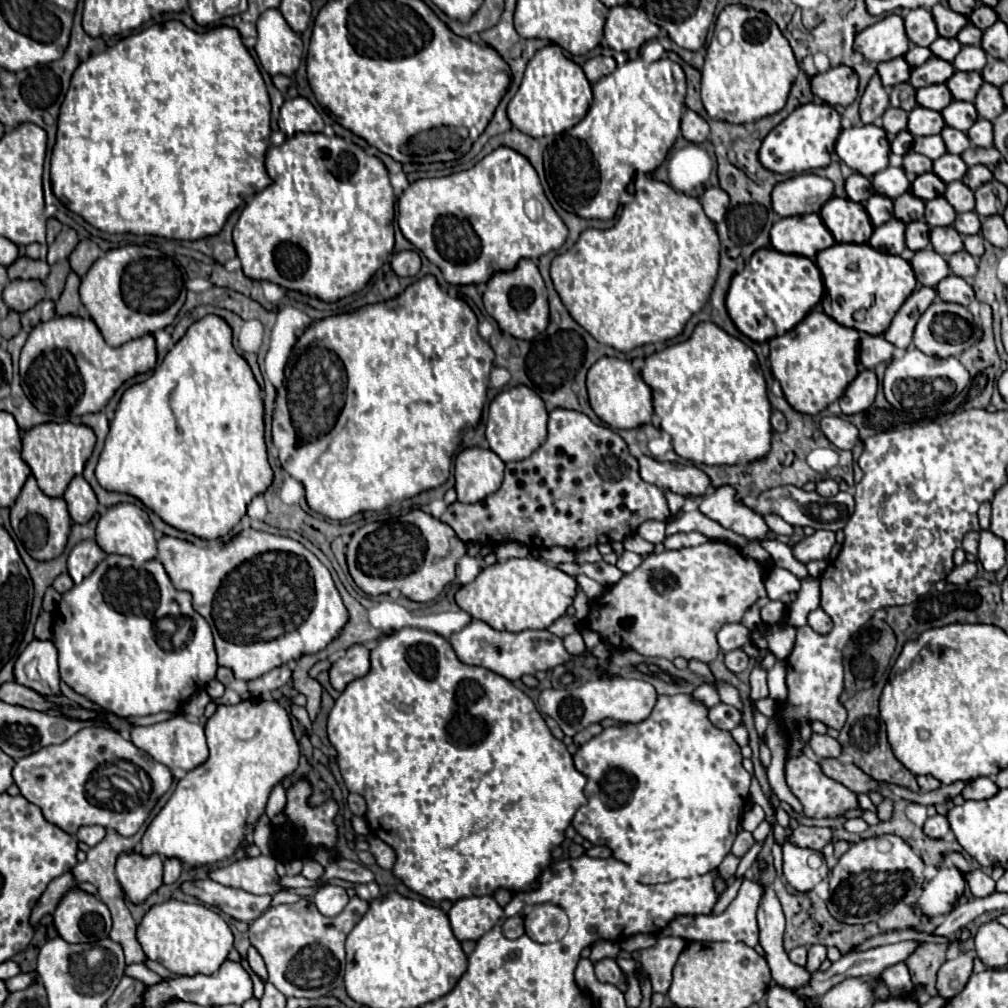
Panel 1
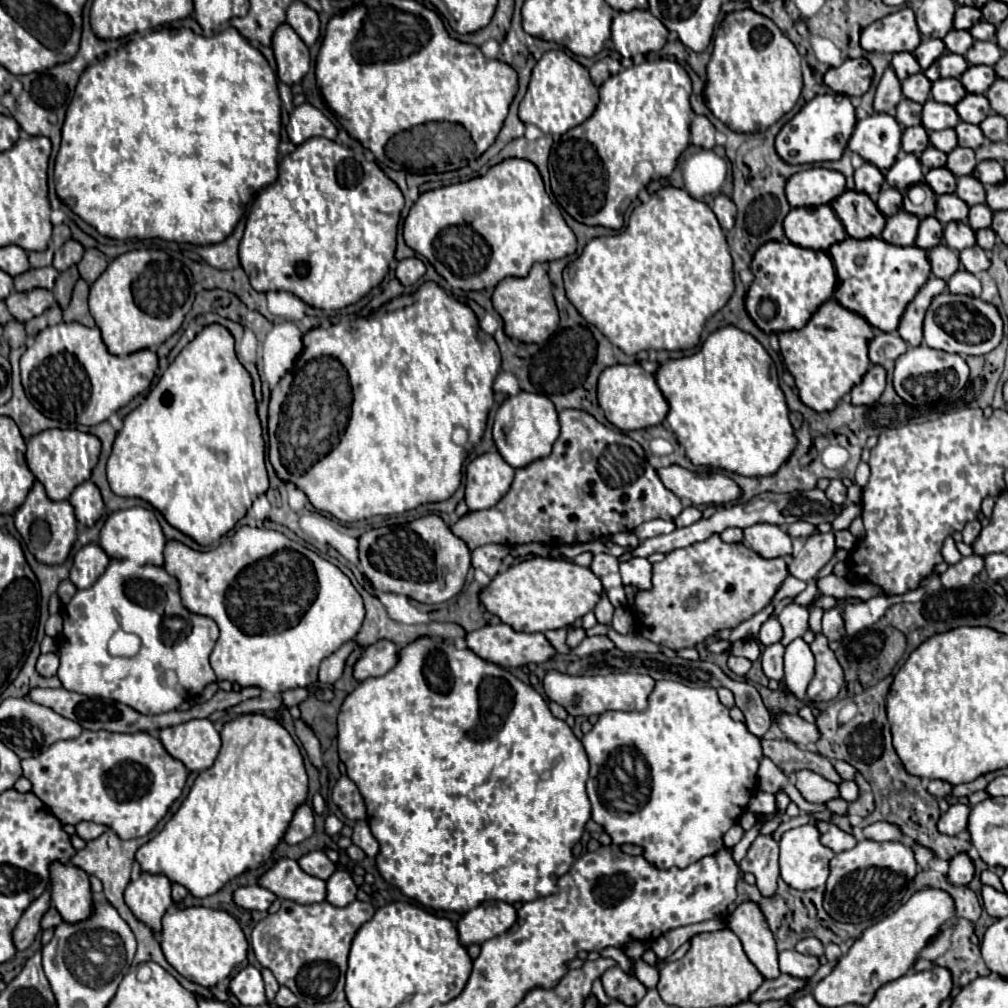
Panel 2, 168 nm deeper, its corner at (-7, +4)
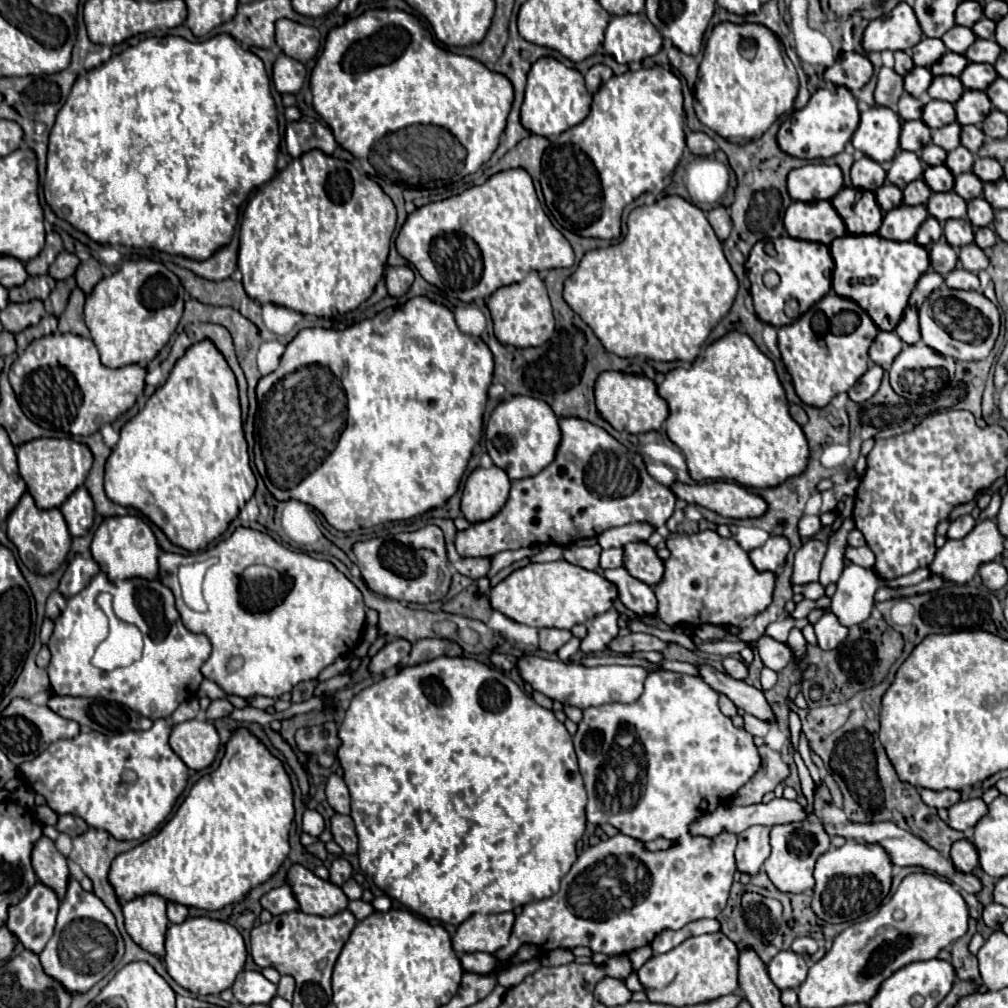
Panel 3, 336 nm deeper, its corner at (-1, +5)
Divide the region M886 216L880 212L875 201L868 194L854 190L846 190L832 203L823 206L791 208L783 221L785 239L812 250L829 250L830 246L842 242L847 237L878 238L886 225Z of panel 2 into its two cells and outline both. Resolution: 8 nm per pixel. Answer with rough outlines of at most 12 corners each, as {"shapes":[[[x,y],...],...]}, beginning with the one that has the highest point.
{"shapes":[[[847,189],[831,205],[848,237],[881,237],[887,218]],[[831,203],[791,208],[787,241],[827,251],[848,237]]]}

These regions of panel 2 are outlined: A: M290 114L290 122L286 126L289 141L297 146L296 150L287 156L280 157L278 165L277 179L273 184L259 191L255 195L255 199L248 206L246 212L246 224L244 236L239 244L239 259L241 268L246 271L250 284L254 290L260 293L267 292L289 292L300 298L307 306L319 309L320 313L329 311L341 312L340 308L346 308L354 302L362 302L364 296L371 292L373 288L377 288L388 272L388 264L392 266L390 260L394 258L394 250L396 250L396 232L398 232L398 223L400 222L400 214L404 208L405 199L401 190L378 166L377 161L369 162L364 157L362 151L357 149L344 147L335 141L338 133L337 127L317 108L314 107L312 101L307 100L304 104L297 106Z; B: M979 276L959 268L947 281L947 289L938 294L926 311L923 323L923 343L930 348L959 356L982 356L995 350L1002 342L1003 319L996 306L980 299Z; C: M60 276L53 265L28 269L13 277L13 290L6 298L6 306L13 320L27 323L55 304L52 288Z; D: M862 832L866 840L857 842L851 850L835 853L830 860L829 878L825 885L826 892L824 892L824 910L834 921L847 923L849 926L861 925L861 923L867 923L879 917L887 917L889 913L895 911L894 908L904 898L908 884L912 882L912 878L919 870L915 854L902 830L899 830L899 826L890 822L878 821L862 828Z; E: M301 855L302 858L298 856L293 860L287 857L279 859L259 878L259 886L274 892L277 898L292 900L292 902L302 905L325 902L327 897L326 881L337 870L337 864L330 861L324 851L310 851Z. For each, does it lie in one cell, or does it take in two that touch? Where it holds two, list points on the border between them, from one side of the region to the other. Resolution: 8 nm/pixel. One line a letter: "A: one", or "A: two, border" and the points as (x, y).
A: two, border (334, 141), (327, 137), (315, 136), (305, 139), (297, 147)
B: two, border (947, 288), (951, 293), (964, 293), (979, 297)
C: two, border (13, 290), (29, 291), (42, 287), (51, 291)
D: two, border (867, 839), (875, 841), (905, 841)
E: two, border (297, 858), (297, 863), (305, 871), (325, 881)

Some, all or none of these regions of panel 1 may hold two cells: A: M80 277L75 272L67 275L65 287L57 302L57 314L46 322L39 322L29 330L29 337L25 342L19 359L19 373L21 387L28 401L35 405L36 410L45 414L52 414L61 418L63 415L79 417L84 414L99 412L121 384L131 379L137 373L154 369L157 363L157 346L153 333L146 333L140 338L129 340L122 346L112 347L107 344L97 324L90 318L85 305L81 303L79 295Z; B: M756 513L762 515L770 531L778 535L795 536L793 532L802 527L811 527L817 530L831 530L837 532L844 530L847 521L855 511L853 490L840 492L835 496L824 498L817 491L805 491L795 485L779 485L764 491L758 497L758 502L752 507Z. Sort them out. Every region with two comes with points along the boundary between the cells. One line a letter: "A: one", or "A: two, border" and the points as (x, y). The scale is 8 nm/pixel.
A: two, border (59, 316), (71, 314), (89, 317)
B: two, border (761, 514), (776, 513), (784, 521), (796, 528)

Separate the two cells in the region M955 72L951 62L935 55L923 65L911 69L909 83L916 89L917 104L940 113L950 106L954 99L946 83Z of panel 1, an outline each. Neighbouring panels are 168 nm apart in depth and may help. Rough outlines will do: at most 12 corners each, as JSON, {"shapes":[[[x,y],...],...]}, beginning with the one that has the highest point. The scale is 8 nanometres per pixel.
{"shapes":[[[931,56],[911,69],[915,89],[947,83],[956,72],[951,62]],[[946,83],[916,89],[917,104],[941,110],[953,100]]]}

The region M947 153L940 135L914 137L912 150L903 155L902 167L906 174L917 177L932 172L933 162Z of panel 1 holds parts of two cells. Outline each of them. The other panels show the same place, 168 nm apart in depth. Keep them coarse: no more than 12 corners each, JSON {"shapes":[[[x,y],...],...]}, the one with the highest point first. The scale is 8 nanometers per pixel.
{"shapes":[[[940,135],[914,137],[912,149],[933,161],[947,153]],[[906,152],[901,166],[906,174],[917,177],[932,172],[934,161],[923,154]]]}

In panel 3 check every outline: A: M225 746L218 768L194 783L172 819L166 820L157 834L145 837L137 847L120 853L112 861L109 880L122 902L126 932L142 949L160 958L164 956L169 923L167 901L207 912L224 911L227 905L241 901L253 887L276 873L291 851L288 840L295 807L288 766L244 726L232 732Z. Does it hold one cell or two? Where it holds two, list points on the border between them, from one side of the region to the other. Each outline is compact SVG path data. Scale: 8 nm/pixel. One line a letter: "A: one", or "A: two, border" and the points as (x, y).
A: two, border (167, 900), (159, 894), (147, 892), (139, 894), (130, 900), (125, 900), (122, 903)

